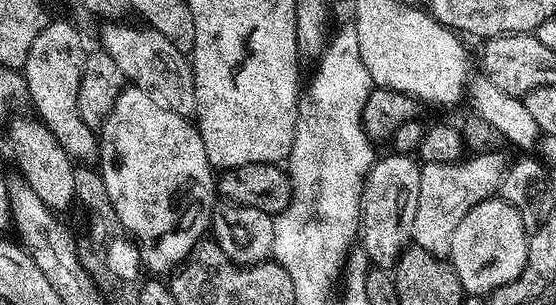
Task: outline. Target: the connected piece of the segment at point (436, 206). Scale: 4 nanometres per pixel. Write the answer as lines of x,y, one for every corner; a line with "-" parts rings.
502,152
475,154
452,164
425,163
420,172
420,204
416,207
416,221
412,224
413,245
424,248
424,252
432,252
436,258
449,259
452,236
460,220
464,220
476,204
499,193
508,169
504,155

